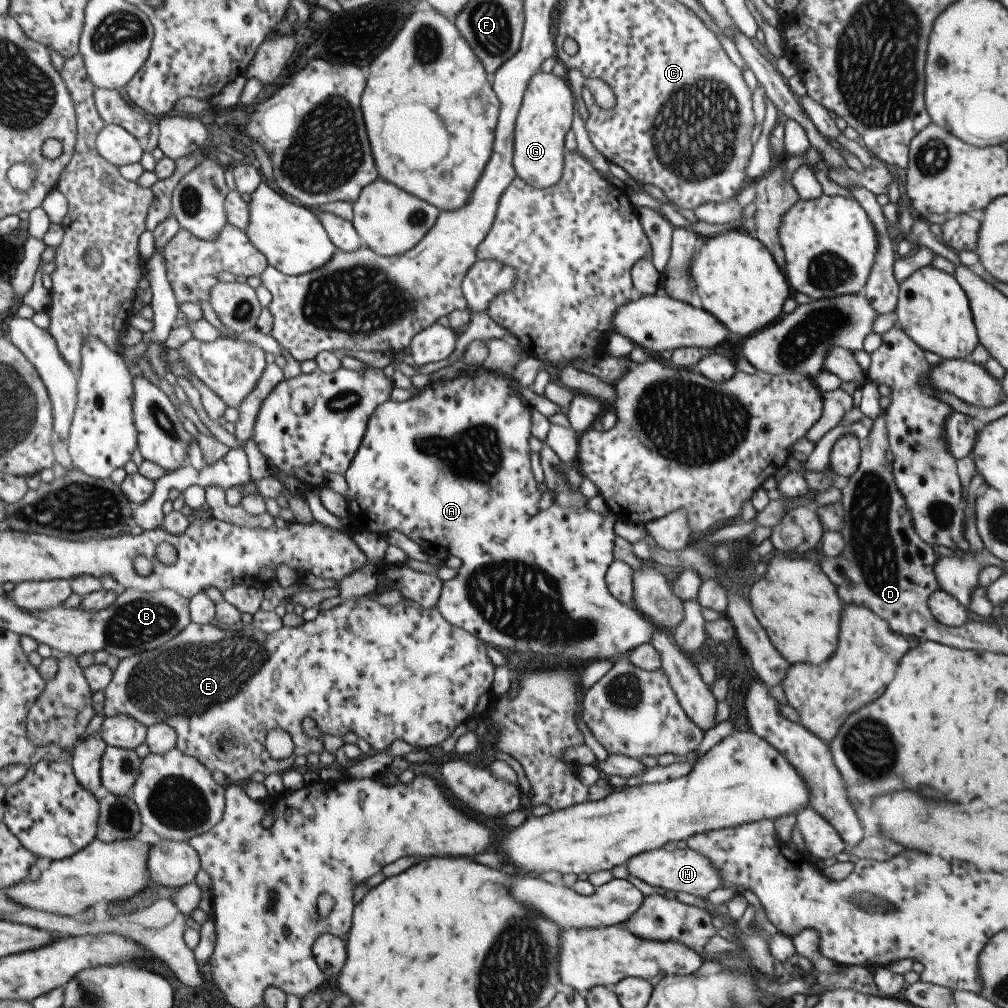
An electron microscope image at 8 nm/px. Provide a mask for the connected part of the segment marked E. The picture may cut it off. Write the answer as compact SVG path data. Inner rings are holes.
M371 598L341 601L341 604L335 606L333 610L320 609L314 620L303 621L300 626L295 626L295 628L282 626L277 632L271 632L271 634L265 634L265 632L257 630L251 624L241 631L230 632L229 630L220 630L210 623L198 625L194 622L189 622L177 636L174 636L160 647L120 659L117 663L117 668L112 671L109 684L102 690L104 696L103 716L104 718L115 715L132 716L145 727L161 723L171 726L177 736L175 747L179 752L185 752L187 756L193 756L197 762L201 762L211 773L215 772L215 770L222 772L232 784L241 784L245 780L250 780L253 772L261 772L265 777L273 773L281 774L294 768L294 760L297 756L314 759L319 755L324 750L323 744L319 737L310 738L303 733L301 729L301 720L303 718L311 718L321 734L342 737L346 732L353 732L357 738L365 740L369 744L371 751L375 753L387 750L393 740L403 740L413 748L431 752L443 740L446 740L459 724L464 724L472 719L477 698L486 692L490 693L494 666L487 657L485 647L484 642L481 642L476 636L471 636L466 630L445 622L441 618L441 614L437 612L437 608L419 608L419 606L407 604L405 600L389 606L381 605L375 600L371 600ZM275 729L287 732L294 744L291 756L287 756L285 760L271 758L267 754L265 746L263 746L268 732Z

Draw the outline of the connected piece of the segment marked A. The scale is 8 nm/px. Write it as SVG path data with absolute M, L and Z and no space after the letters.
M481 367L479 374L476 375L465 373L465 375L460 375L451 380L431 382L405 402L395 402L389 398L383 404L380 404L369 416L361 444L343 474L347 485L345 497L348 511L351 513L349 520L356 517L361 518L361 520L375 520L377 523L386 521L390 530L398 530L428 555L455 556L461 561L483 553L489 550L492 544L505 540L505 537L511 535L538 512L537 504L539 504L542 493L537 491L538 483L535 482L529 467L530 410L523 400L519 400L518 390L519 385L510 376L494 374L491 370Z

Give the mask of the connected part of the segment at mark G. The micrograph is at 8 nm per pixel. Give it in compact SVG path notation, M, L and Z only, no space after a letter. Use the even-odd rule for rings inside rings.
M540 70L531 76L531 80L525 86L513 124L512 167L516 176L529 186L545 188L557 184L557 180L561 178L565 152L563 140L573 118L571 93L565 78Z

